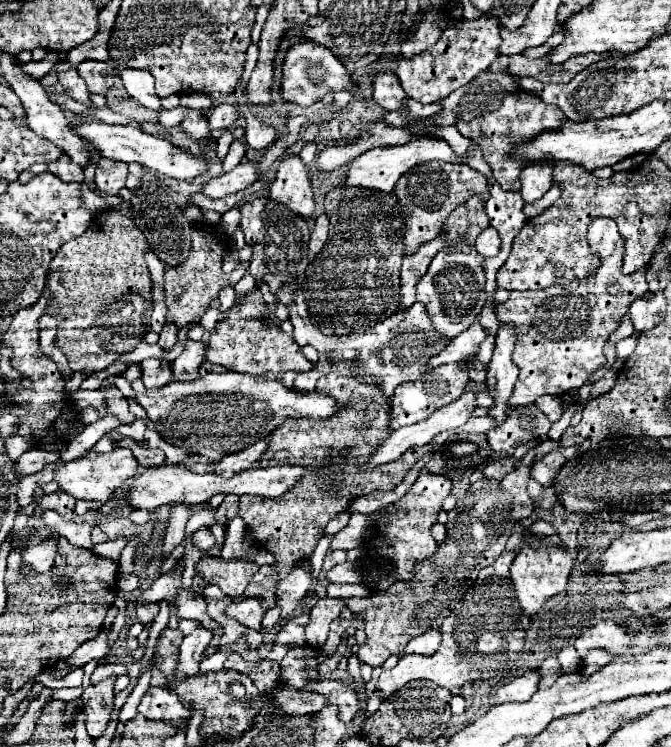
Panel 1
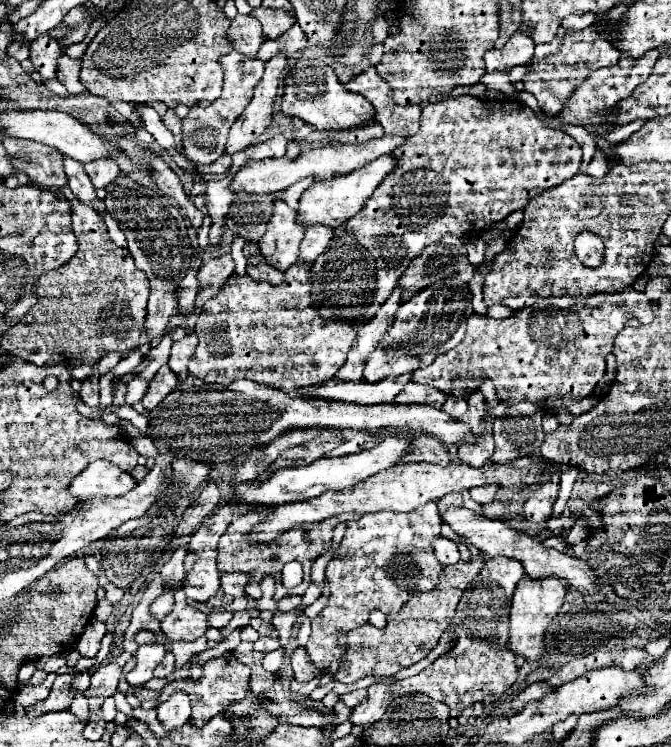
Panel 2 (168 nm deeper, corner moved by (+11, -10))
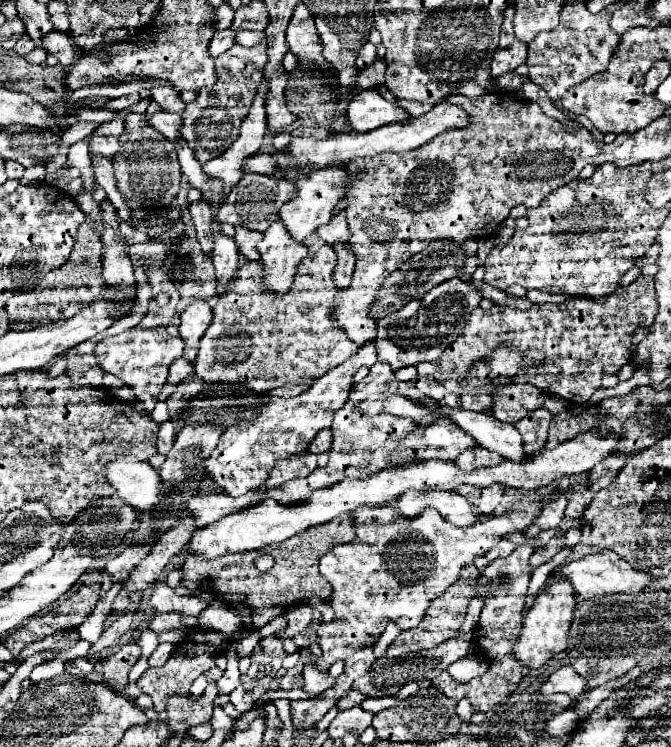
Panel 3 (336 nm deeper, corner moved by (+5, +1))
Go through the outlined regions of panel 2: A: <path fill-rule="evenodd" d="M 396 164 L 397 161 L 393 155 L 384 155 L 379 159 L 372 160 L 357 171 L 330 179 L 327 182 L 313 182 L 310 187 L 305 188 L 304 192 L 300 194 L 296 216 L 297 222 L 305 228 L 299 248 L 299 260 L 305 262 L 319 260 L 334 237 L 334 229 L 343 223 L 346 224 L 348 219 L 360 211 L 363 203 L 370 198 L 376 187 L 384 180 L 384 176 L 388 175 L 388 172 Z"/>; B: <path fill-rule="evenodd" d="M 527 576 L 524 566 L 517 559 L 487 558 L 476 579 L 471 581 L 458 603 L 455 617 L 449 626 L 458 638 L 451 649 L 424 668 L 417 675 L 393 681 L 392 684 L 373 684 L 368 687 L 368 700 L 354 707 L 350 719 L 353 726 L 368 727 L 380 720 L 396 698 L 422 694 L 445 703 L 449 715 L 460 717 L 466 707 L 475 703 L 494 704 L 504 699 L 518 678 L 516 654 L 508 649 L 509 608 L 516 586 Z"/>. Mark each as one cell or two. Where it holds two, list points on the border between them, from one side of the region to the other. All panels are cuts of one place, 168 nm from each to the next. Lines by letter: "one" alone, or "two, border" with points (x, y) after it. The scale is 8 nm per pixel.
A: two, border (305, 228), (311, 225), (324, 225), (334, 228)
B: one

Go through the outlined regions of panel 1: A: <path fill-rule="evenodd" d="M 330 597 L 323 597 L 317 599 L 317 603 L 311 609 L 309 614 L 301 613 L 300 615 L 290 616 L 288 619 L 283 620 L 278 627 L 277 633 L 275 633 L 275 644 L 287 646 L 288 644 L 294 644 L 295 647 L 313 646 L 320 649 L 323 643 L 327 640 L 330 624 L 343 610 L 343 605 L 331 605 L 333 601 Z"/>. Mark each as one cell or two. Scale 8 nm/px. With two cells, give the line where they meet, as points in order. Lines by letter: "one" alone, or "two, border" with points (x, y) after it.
A: two, border (309, 614), (309, 620), (303, 629), (304, 639), (308, 645)

